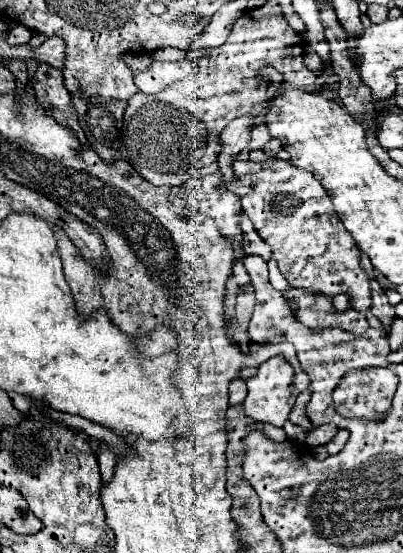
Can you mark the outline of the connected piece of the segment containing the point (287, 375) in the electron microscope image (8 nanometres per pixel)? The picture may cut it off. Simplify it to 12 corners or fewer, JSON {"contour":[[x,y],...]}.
{"contour":[[275,355],[247,381],[243,411],[283,427],[293,367]]}

